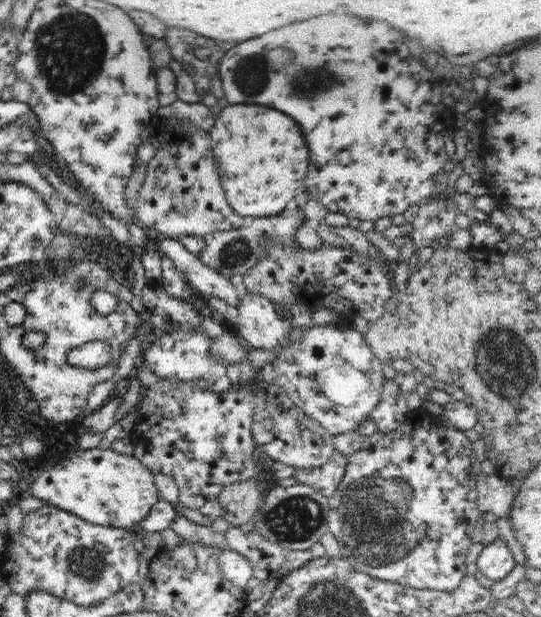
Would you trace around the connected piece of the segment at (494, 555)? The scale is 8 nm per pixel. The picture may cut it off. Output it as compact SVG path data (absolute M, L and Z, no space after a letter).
M496 540L483 547L475 565L482 575L498 583L506 579L518 563L508 543L504 540Z

